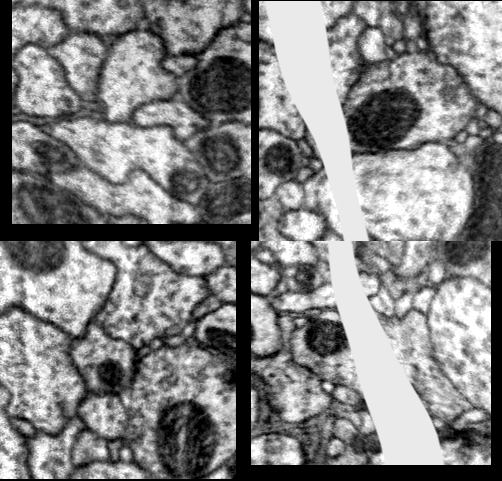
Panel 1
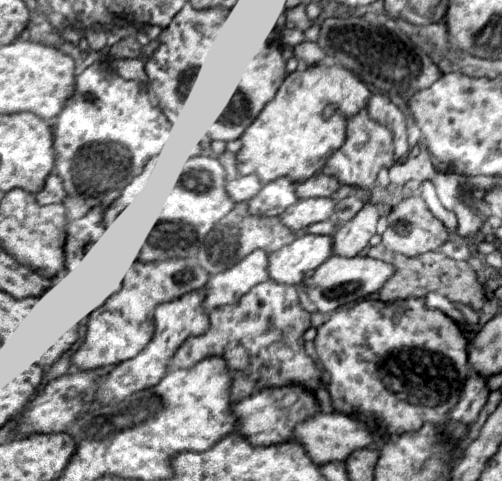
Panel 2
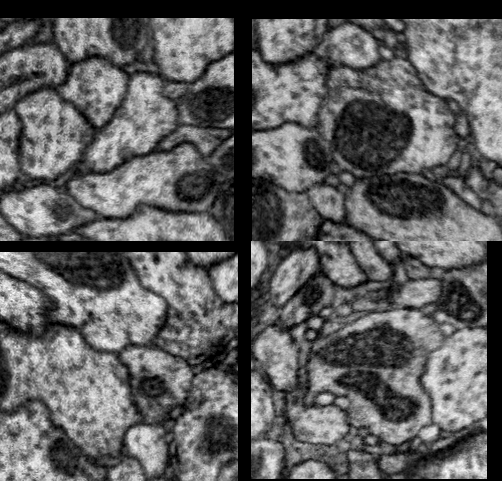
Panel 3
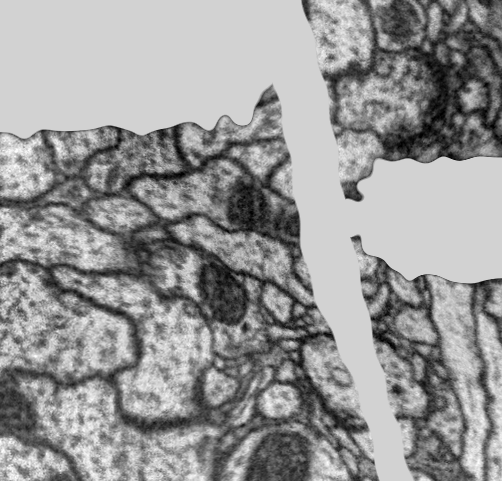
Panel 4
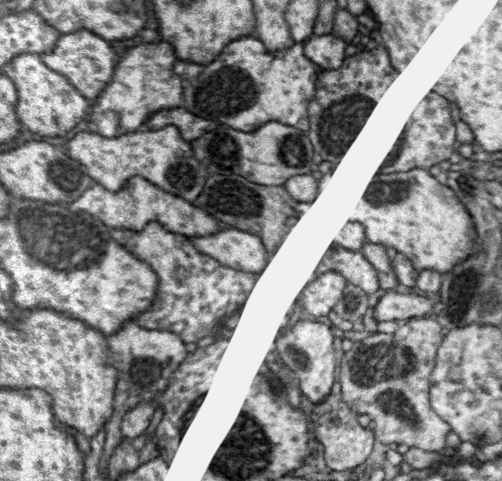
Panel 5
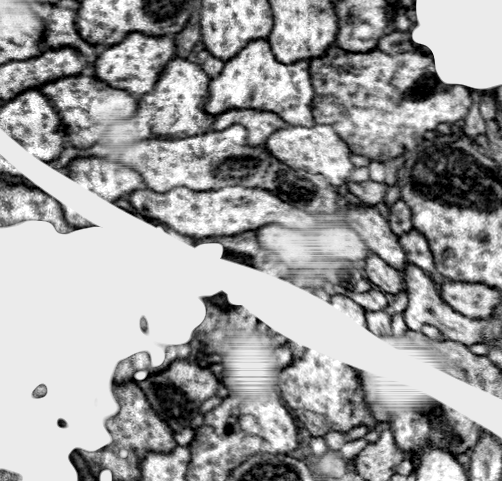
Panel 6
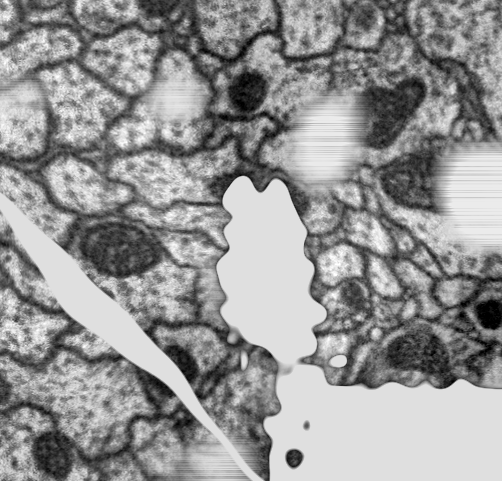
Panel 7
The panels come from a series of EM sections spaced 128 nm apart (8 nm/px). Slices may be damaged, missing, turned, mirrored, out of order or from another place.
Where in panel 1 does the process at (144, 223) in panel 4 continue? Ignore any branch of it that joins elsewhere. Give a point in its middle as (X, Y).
(23, 145)

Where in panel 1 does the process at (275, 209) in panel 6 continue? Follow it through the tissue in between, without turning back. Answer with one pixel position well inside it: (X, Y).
(142, 195)

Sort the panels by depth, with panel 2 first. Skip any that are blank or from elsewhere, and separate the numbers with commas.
2, 1, 5, 3, 7, 6, 4

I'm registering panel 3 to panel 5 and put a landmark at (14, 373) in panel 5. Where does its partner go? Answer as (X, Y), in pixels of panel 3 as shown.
(15, 377)

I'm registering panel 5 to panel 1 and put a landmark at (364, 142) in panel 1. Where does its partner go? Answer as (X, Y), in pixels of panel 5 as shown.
(333, 151)

